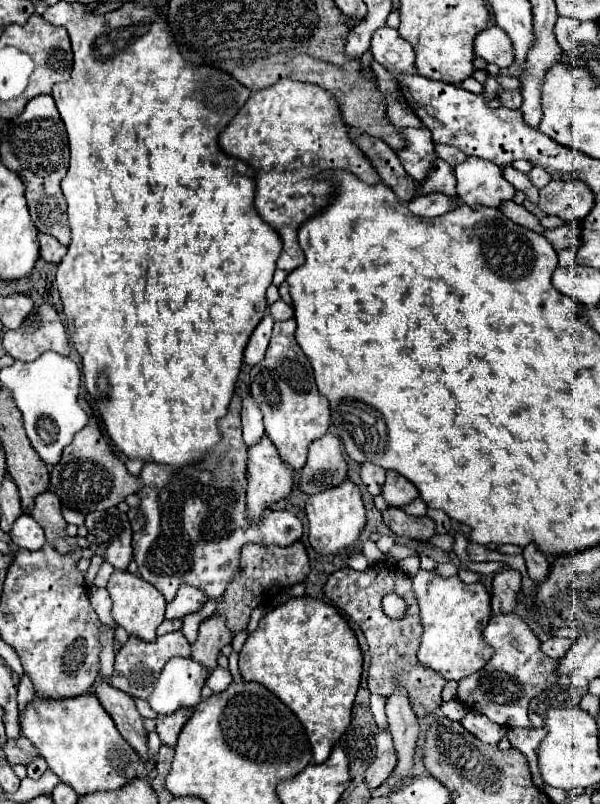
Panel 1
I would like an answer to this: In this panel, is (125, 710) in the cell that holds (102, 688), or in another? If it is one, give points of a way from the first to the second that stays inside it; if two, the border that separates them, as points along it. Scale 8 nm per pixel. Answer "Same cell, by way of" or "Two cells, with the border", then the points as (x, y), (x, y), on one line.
Same cell, by way of (125, 705)

